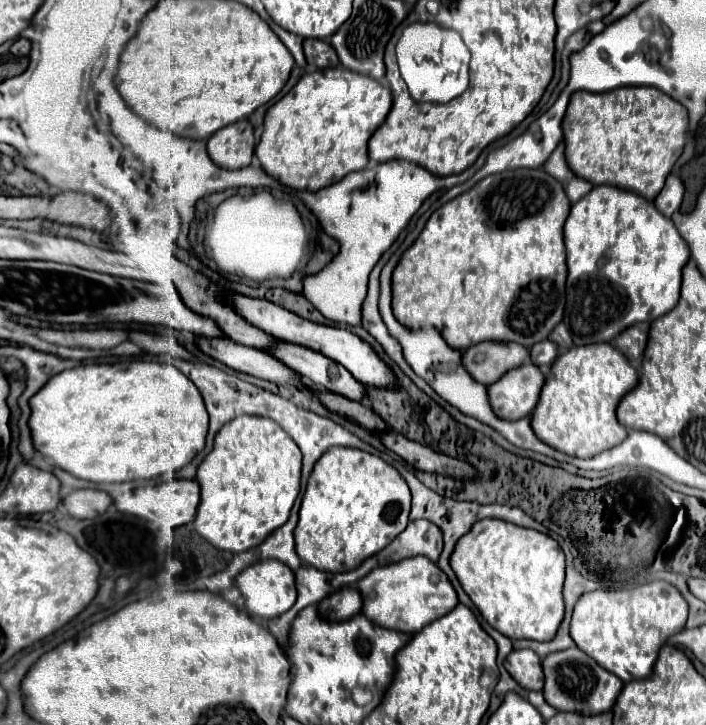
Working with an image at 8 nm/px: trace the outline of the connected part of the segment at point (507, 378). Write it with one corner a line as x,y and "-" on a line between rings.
524,363
508,371
498,383
488,387
492,409
502,419
522,419
530,415
540,399
544,373
534,363

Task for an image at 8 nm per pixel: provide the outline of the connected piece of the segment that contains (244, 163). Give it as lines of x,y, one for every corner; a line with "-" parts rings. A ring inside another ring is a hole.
248,119
236,121
234,125
216,131
208,141
210,159
214,159
216,165
226,169
248,167
254,157
254,147
254,127

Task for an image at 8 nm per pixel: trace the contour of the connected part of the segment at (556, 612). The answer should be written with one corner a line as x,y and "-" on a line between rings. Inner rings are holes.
482,519
474,523
470,533
466,533
452,555
452,569
462,583
462,589
470,595
470,599
480,609
482,617
498,629
508,639
534,639
534,641
548,641
560,629
564,619
564,597
562,587
566,579
566,555
556,539
544,535
536,529
520,527
502,519

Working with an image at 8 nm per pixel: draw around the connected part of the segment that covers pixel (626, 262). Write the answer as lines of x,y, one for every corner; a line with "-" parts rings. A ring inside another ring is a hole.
612,185
594,187
586,197
572,205
564,225
564,241
568,255
564,323
572,333
574,345
610,343
630,325
654,321
676,307
680,299
682,267
690,259
690,249
672,219
662,217
654,203
642,195
-
600,257
608,257
604,267
598,265

